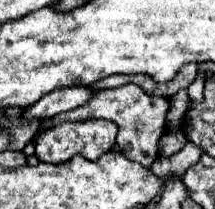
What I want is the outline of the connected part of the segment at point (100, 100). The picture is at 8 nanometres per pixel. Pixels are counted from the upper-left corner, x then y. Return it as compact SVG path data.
M126 84L126 86L120 86L120 88L100 90L88 104L84 104L80 108L74 108L70 112L54 116L50 122L44 124L44 128L50 128L50 126L60 124L64 120L72 120L72 122L84 120L84 118L106 118L106 120L112 120L120 128L118 130L120 152L128 160L140 162L142 166L150 168L154 164L154 160L158 160L158 144L160 144L160 138L166 132L166 112L168 112L168 108L170 108L168 98L152 96L152 94L146 94L136 84Z

